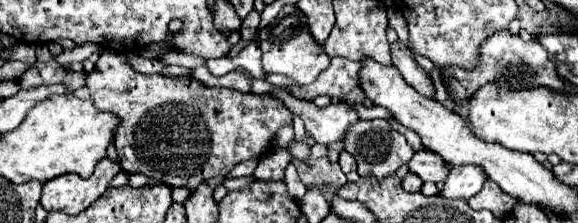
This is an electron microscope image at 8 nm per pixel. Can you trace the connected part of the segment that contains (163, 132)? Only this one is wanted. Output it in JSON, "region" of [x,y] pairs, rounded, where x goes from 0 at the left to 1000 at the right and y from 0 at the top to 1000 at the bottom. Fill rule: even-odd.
{"region":[[[178,229],[175,256],[164,238],[154,269],[164,283],[164,309],[151,327],[151,390],[157,408],[161,471],[171,498],[185,498],[206,525],[206,561],[199,578],[206,740],[220,776],[247,776],[258,803],[292,839],[324,839],[334,857],[344,821],[365,794],[396,785],[410,731],[441,713],[448,686],[455,704],[469,668],[469,632],[476,623],[479,578],[503,552],[503,507],[497,507],[483,453],[469,453],[455,426],[420,426],[389,390],[355,390],[334,345],[230,327],[230,300],[220,283],[216,247],[199,229]]]}

